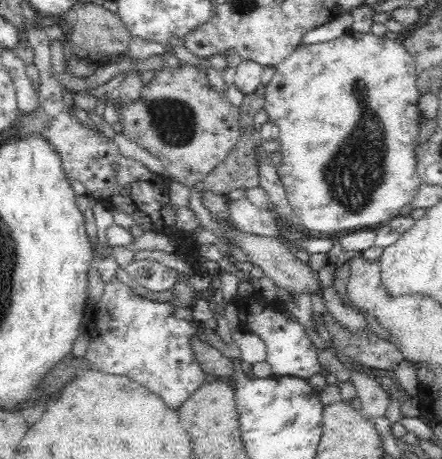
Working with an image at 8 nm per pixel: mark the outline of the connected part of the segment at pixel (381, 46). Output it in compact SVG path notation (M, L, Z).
M347 32L340 38L334 38L330 42L316 43L311 45L300 45L292 54L288 55L280 64L275 66L274 76L266 85L264 110L269 120L278 125L279 133L276 140L280 143L282 160L275 167L279 181L284 187L293 216L306 232L326 232L332 234L341 230L351 232L368 228L368 226L382 225L387 220L397 217L400 208L404 204L410 204L420 185L416 163L416 148L418 148L418 134L421 123L424 121L418 102L420 93L416 89L416 67L412 55L402 47L400 42L394 41L394 37L386 35L383 37L369 32Z

